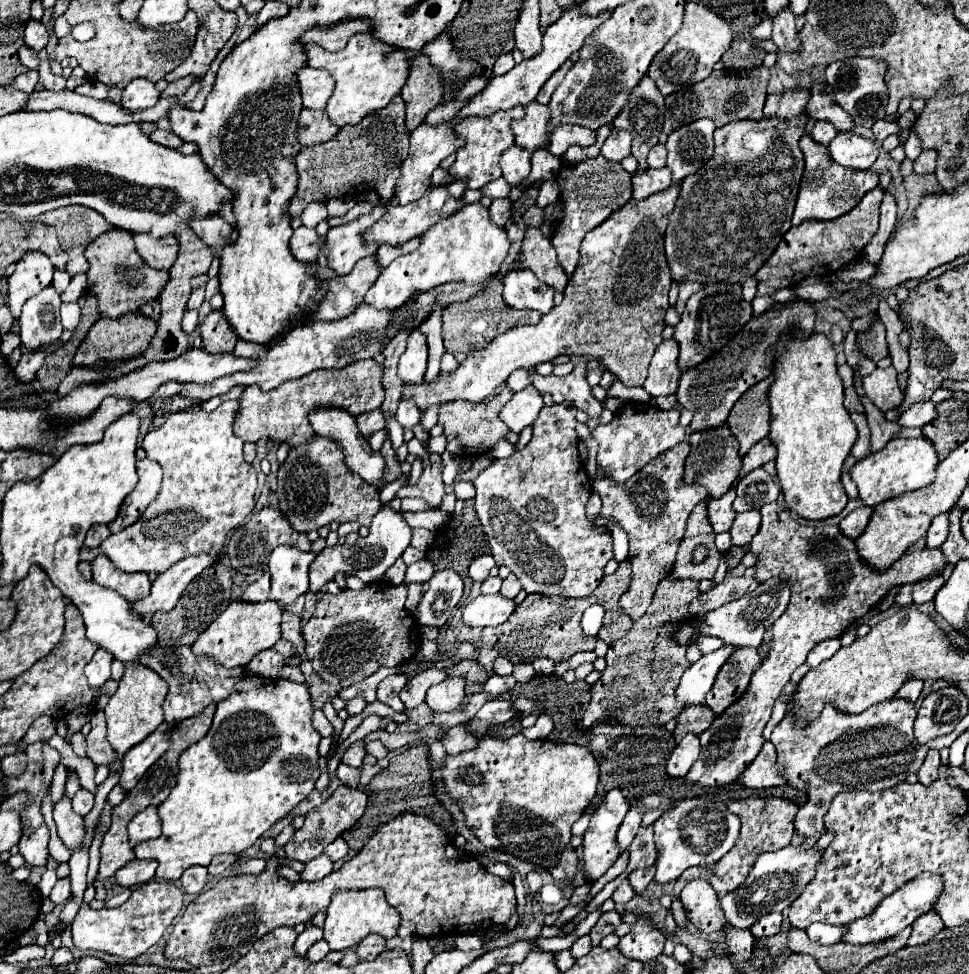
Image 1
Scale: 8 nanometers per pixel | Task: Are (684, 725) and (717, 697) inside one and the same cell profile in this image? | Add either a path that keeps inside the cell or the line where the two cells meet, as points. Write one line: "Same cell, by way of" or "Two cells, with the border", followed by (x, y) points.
Two cells, with the border (705, 704), (708, 708), (712, 709), (712, 712), (714, 712), (716, 716)

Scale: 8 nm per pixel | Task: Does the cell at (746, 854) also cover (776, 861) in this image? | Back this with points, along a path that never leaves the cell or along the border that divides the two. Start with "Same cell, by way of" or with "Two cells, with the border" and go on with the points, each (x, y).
Two cells, with the border (733, 892), (741, 887), (742, 884), (745, 884), (746, 878), (748, 878), (750, 870), (754, 867), (759, 855), (777, 852), (790, 845)

